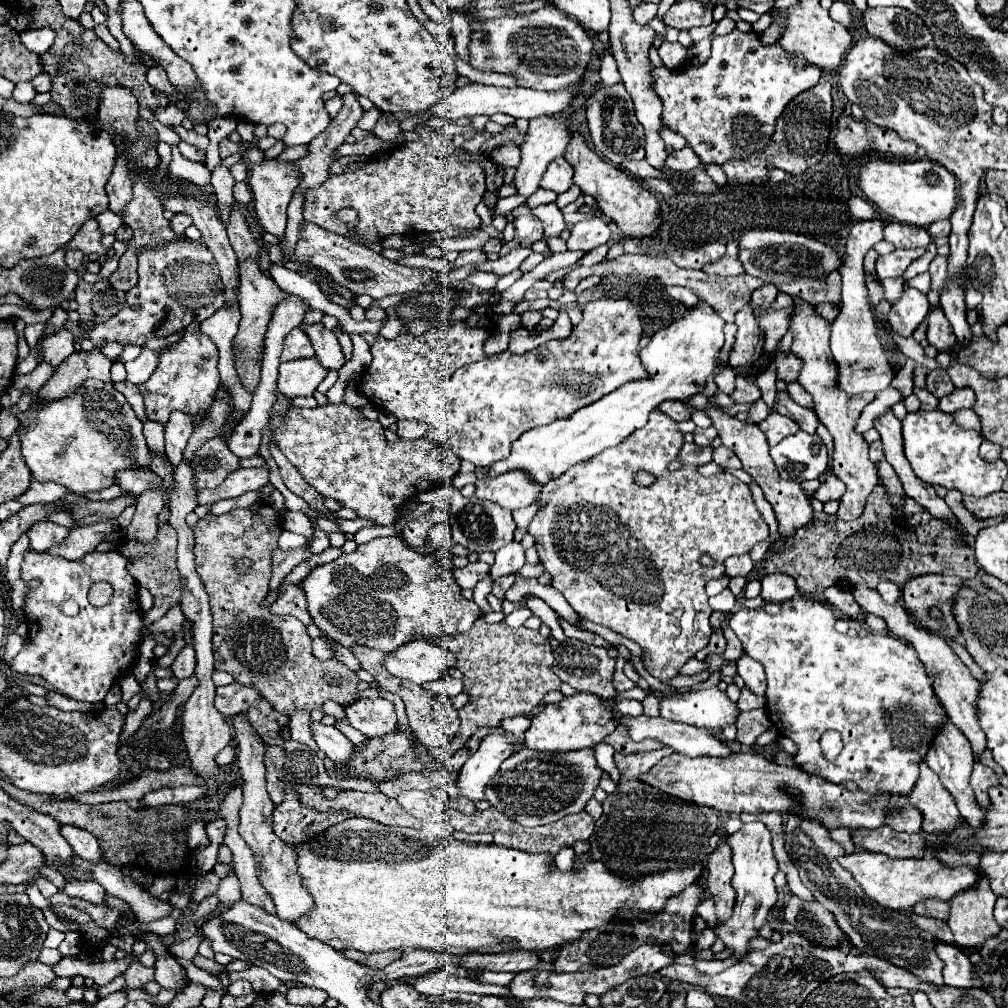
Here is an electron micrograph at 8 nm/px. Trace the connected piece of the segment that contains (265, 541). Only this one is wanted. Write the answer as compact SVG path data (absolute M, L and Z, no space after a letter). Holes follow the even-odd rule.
M253 504L251 508L239 508L221 516L207 515L193 528L197 572L211 598L215 668L259 690L261 696L285 716L291 716L297 708L311 712L323 706L325 700L349 706L357 700L357 674L337 660L321 662L313 658L311 638L301 620L293 616L273 616L267 608L261 608L269 592L271 550L277 548L281 530L279 516L269 504L260 508L259 504ZM243 556L253 560L251 572L245 576L233 568ZM329 676L339 676L339 684L331 684Z

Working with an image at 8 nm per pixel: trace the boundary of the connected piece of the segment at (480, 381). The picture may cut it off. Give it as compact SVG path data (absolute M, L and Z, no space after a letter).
M599 298L583 308L583 322L573 328L571 336L565 340L549 340L535 350L515 356L509 350L497 356L487 356L475 364L459 368L449 380L443 382L437 402L437 410L453 412L455 428L435 428L445 434L447 444L453 454L461 460L473 462L475 466L491 466L497 460L509 456L511 444L527 430L543 424L551 424L557 418L571 416L583 406L593 404L605 394L617 390L625 382L645 380L647 372L639 360L639 340L641 340L641 320L639 306L627 298Z

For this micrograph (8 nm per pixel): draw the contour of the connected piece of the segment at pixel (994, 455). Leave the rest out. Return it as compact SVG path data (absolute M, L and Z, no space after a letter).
M983 440L983 444L981 444L981 456L985 458L985 460L999 460L999 456L1001 456L1001 446L997 446L997 444L991 444L989 440Z

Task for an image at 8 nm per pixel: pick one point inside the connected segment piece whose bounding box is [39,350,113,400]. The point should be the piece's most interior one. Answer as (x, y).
(79, 366)

